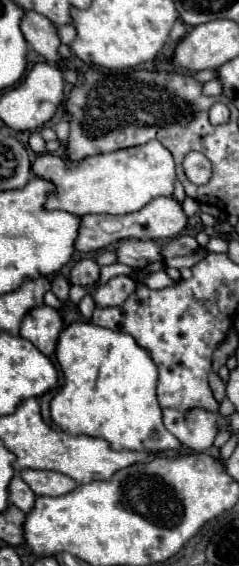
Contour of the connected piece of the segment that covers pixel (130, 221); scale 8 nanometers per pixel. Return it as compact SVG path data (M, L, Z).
M156 197L146 207L142 207L136 213L128 215L84 215L80 219L78 237L76 237L76 249L82 253L96 253L98 249L120 241L120 239L172 239L176 237L188 223L188 217L182 209L182 205L174 197Z

